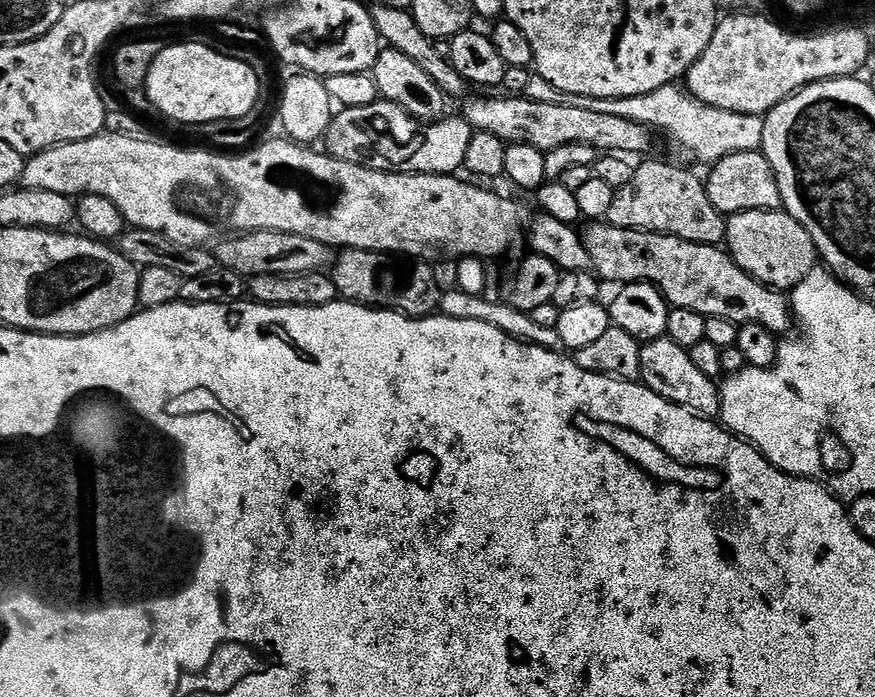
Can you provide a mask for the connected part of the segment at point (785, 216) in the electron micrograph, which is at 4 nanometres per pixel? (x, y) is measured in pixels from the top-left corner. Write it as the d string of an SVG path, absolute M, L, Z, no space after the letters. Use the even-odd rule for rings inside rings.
M750 210L726 220L726 248L738 266L758 282L777 290L791 290L818 264L814 238L789 212Z

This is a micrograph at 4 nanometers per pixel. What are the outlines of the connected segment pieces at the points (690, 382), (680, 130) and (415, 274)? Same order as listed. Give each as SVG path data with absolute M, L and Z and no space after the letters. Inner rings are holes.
M667 334L656 340L646 340L640 345L640 380L647 388L654 390L662 398L674 402L691 412L709 418L719 417L720 414L720 384L706 378L702 370L694 366L688 349L678 346Z
M679 87L659 88L645 96L624 96L620 100L590 100L586 106L598 114L612 114L618 118L633 120L651 126L657 133L665 132L684 152L689 152L705 166L730 154L757 151L764 143L764 117L734 114L730 110L718 110L706 106L689 96Z
M345 248L335 257L336 295L350 304L367 308L383 308L419 318L431 316L440 307L442 287L431 263L415 258L401 258L390 252L371 252L361 248Z

